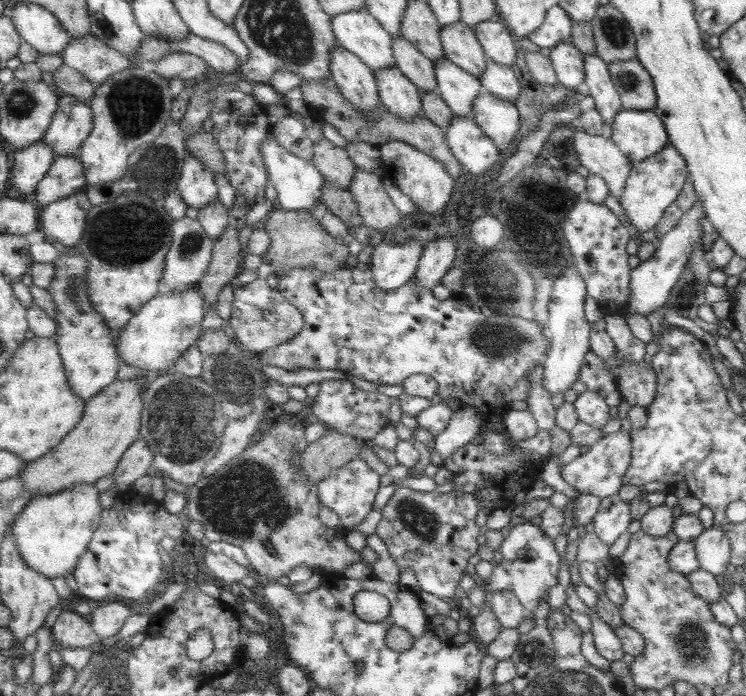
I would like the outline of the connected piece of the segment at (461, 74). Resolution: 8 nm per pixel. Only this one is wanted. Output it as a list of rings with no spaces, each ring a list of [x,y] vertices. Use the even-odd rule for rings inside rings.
[[[447,57],[435,63],[438,87],[434,92],[447,101],[457,116],[472,116],[475,99],[484,91],[482,81]]]

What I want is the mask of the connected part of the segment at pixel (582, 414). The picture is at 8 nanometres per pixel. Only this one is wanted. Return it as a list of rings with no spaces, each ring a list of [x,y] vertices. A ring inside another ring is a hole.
[[[587,389],[577,396],[573,404],[581,423],[598,429],[605,428],[609,418],[609,406],[604,396]]]

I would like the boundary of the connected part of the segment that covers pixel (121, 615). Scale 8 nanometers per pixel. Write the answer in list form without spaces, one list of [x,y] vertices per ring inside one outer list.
[[[109,601],[102,602],[98,607],[94,606],[89,618],[95,634],[103,640],[119,634],[119,630],[133,613],[131,607],[129,609],[122,601]]]

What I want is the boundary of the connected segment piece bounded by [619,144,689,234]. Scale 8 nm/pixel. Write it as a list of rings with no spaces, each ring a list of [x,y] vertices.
[[[669,144],[661,151],[655,152],[655,155],[649,159],[631,162],[619,205],[629,219],[629,223],[637,228],[637,233],[653,229],[663,216],[663,208],[667,208],[676,200],[685,180],[688,179],[687,165],[683,157]]]

